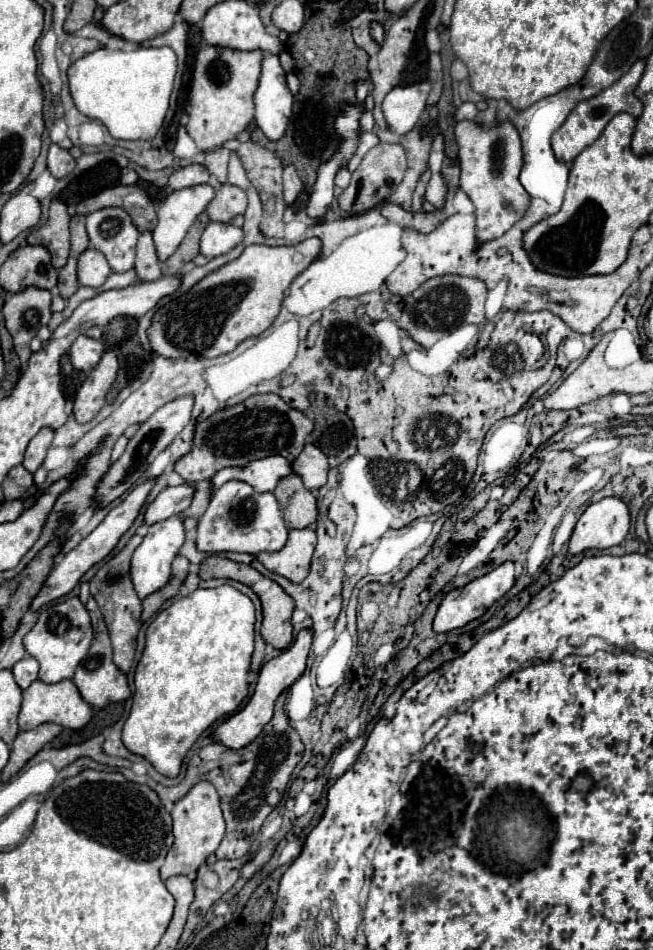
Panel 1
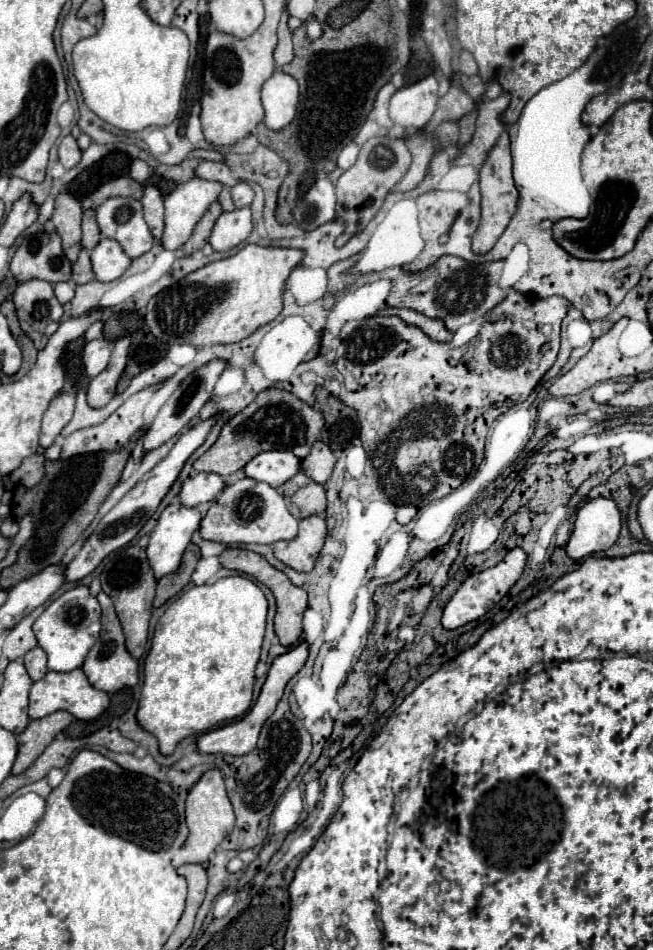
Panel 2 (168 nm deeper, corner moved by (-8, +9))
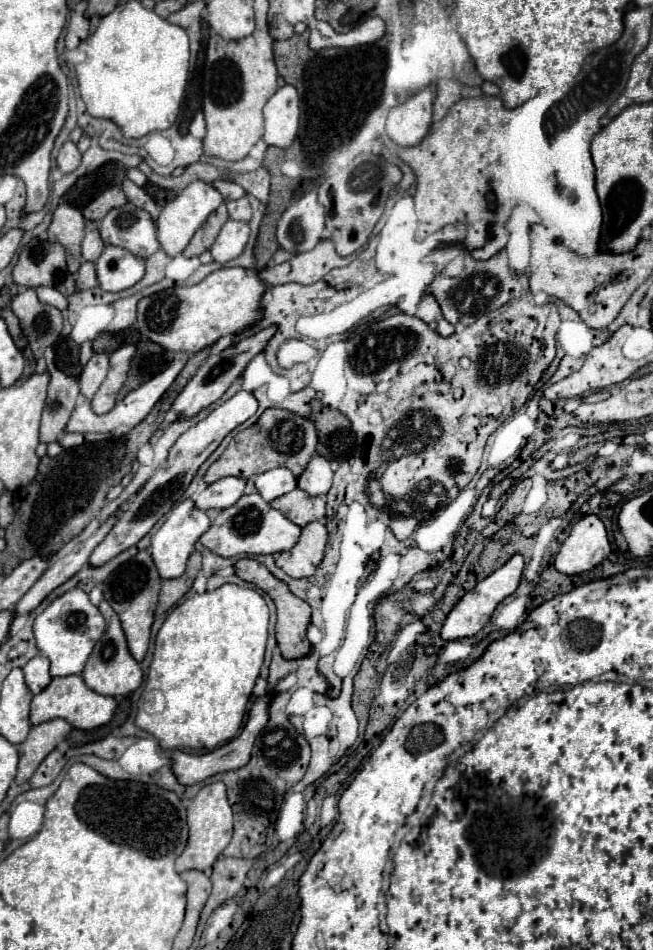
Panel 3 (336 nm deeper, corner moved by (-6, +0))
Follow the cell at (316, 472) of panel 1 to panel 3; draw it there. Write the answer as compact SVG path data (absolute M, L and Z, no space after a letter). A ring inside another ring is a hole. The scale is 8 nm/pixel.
M315 455L309 461L305 473L299 477L299 489L307 491L309 495L325 495L331 489L331 483L333 483L331 463L321 455Z

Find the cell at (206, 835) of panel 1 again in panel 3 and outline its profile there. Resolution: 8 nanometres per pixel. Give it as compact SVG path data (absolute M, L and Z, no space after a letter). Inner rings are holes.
M221 781L205 785L191 801L187 809L187 825L189 825L189 843L181 857L177 859L177 871L183 873L187 869L197 871L209 871L211 865L217 861L217 857L223 853L223 849L229 845L233 835L233 813L227 803L225 785Z

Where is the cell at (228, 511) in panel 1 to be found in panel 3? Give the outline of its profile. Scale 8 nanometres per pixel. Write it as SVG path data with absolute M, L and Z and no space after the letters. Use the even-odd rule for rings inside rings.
M253 493L253 495L243 495L233 507L221 511L221 515L211 523L209 531L201 537L201 543L221 557L235 557L239 553L243 553L243 555L267 555L267 553L281 553L281 551L291 549L297 543L299 535L301 535L299 525L295 525L285 515L281 515L277 509L273 509L267 501L263 501L263 497L259 493Z

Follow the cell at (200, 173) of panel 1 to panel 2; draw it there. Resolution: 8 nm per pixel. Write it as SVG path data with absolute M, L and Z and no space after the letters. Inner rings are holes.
M201 160L199 166L195 168L195 176L203 178L203 180L217 180L217 182L221 182L227 188L231 188L233 184L237 184L235 178L233 178L233 174L231 174L231 170L225 164L211 162L211 160Z

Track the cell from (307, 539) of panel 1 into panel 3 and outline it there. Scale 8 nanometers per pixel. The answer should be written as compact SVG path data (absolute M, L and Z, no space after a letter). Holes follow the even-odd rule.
M313 521L303 527L297 545L277 555L277 567L293 579L311 577L323 559L327 545L327 529L321 521Z

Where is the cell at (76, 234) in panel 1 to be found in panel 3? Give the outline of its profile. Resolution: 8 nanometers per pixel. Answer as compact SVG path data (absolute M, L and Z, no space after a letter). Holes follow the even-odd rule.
M87 221L85 237L83 237L83 259L85 261L97 261L99 255L103 253L103 249L105 249L105 243L99 235L95 221Z

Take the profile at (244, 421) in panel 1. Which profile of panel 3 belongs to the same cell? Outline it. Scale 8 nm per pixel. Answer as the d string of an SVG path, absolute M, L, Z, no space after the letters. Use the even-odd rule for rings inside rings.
M267 409L253 427L237 433L237 437L227 447L227 451L209 467L205 481L215 483L217 479L229 475L249 479L275 467L287 467L295 473L295 477L299 477L299 473L303 473L307 463L311 461L315 447L317 447L317 431L313 421L291 411Z

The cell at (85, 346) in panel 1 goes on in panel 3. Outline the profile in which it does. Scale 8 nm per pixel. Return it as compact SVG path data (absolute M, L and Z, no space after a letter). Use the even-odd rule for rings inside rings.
M107 353L93 355L93 359L85 365L85 369L81 373L81 379L79 379L81 381L83 397L87 397L89 401L93 399L93 395L99 389L99 385L107 377L107 371L109 371L109 355Z

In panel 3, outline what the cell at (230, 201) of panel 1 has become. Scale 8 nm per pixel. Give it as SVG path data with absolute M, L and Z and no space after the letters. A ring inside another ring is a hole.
M237 199L237 201L227 201L227 209L229 209L229 217L237 219L237 221L249 221L251 219L251 205L249 199Z

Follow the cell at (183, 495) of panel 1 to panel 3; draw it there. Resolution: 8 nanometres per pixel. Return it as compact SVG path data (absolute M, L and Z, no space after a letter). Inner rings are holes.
M223 477L215 483L211 483L197 499L195 505L199 509L227 509L243 497L245 491L245 479L241 477Z

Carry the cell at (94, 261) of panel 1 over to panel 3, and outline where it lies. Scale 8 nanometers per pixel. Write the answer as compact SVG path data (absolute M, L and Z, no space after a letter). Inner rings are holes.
M105 247L95 263L99 287L103 291L123 291L139 283L145 275L145 261L123 247Z

